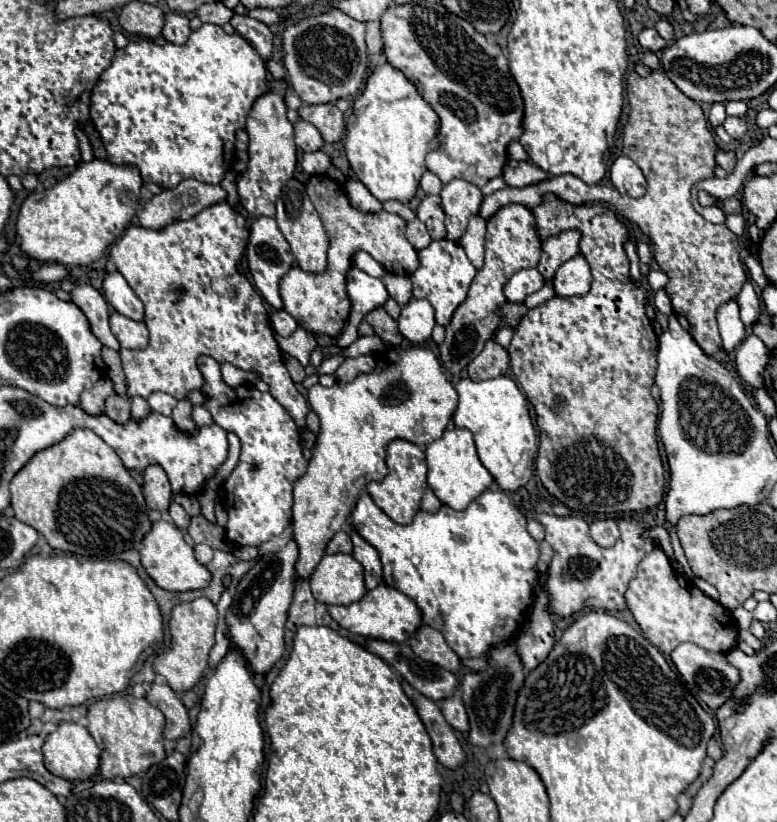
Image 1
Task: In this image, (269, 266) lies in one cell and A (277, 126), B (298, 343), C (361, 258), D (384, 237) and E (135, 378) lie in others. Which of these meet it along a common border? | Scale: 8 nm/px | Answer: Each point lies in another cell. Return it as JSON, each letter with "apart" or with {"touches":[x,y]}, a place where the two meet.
{"A":{"touches":[264,216]},"B":"apart","C":"apart","D":{"touches":[279,285]},"E":{"touches":[257,291]}}

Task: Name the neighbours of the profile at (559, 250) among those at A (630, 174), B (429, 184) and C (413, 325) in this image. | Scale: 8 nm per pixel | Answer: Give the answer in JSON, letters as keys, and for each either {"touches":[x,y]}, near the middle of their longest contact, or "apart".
{"A":"apart","B":"apart","C":"apart"}

